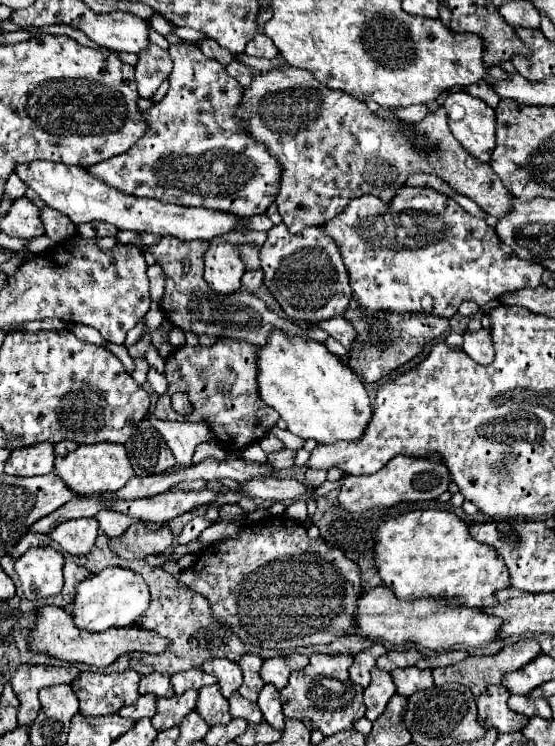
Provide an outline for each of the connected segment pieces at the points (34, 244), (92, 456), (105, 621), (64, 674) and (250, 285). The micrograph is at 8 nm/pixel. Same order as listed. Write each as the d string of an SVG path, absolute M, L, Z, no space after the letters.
M43 235L33 238L30 243L25 246L25 250L33 254L41 254L41 252L52 250L54 247L55 243L49 237Z
M109 442L79 446L77 450L69 452L69 456L65 456L65 460L55 460L55 472L61 480L65 480L65 484L69 484L69 488L73 488L75 492L81 492L81 494L117 492L135 476L131 462L127 458L125 446L109 444Z
M105 568L101 574L85 578L75 588L71 616L77 628L87 632L103 632L107 628L129 628L149 606L149 588L135 572L127 568Z
M23 664L11 676L13 690L21 702L19 706L19 726L31 726L35 716L39 714L39 688L51 684L71 684L79 670L75 666L31 666Z
M247 270L241 280L243 288L249 292L257 292L257 288L263 284L263 272L261 270Z

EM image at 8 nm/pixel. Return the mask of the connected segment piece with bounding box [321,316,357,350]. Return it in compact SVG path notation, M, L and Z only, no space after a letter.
M341 316L339 318L333 318L333 320L327 320L327 322L321 322L321 328L327 330L337 342L341 342L347 350L351 350L355 338L357 338L357 332L353 330L353 326L343 320Z

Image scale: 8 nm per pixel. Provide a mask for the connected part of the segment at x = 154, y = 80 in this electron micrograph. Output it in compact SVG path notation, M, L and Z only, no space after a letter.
M149 44L149 48L139 54L139 64L135 66L139 96L151 98L161 82L169 78L172 69L173 62L169 52L159 48L157 44Z

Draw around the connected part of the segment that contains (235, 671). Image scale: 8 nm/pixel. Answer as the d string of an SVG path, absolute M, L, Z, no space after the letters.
M225 658L205 660L203 670L217 676L219 686L221 686L221 694L225 698L229 698L241 686L241 682L243 682L243 674L241 674L241 668L237 666L237 662L229 662Z

